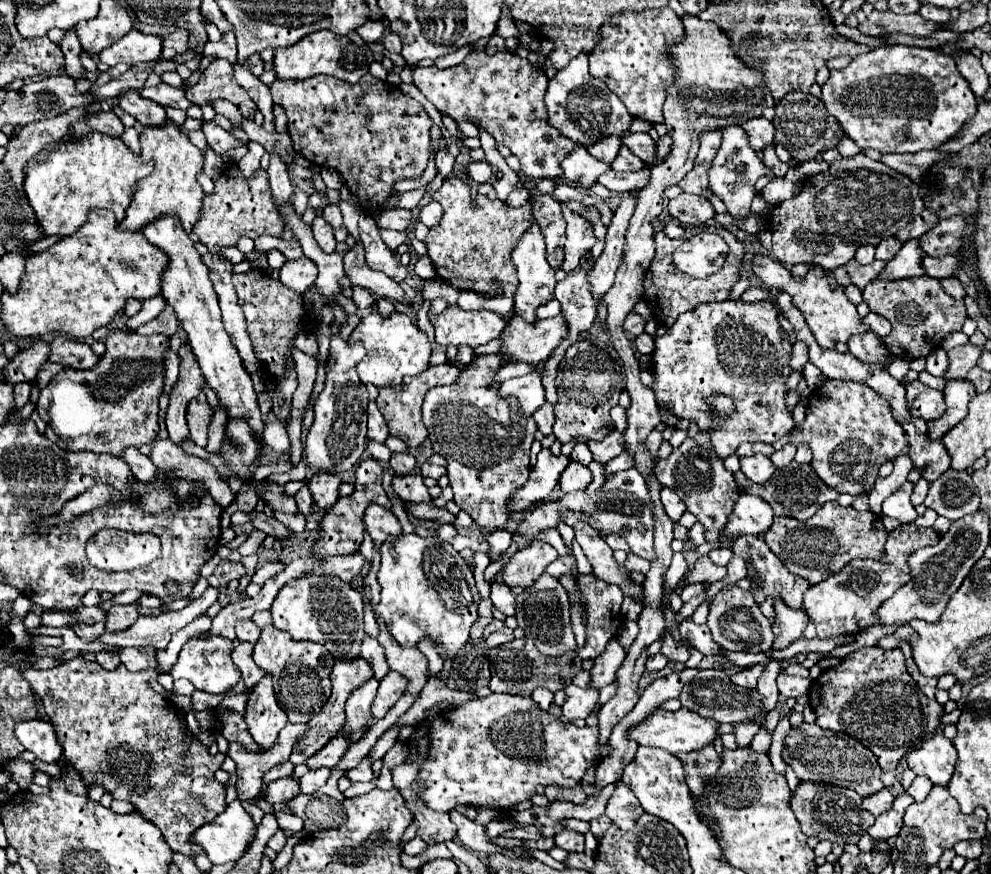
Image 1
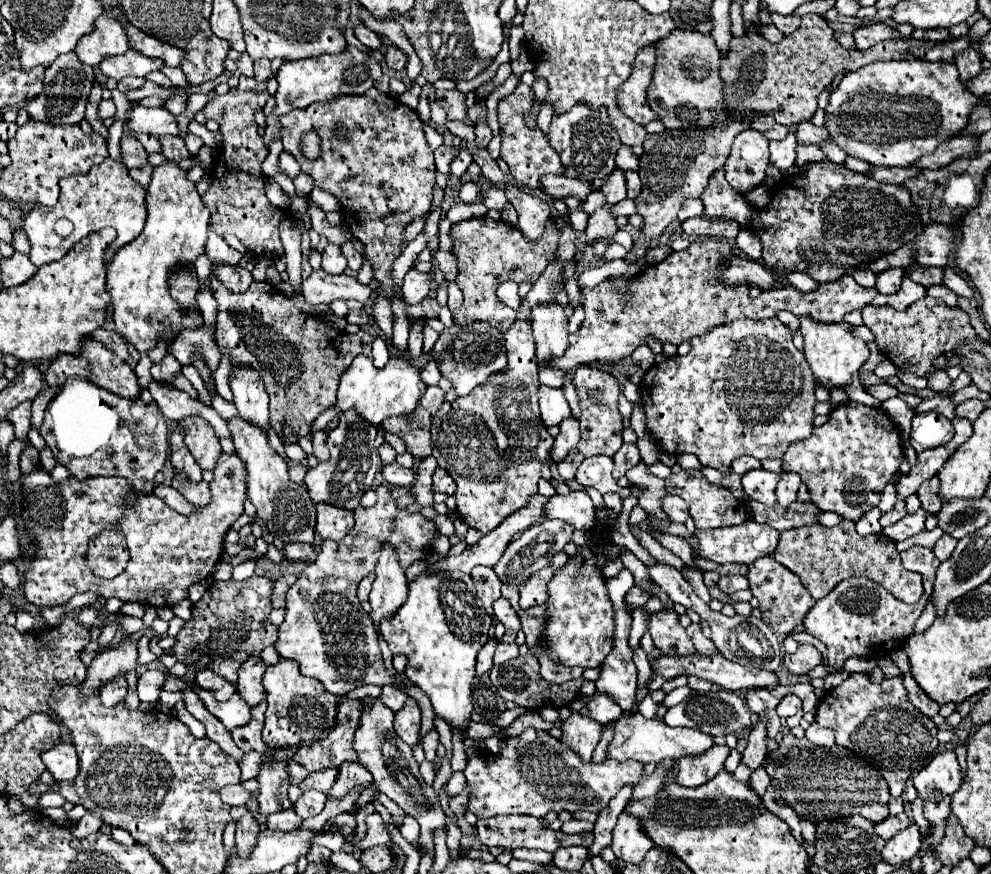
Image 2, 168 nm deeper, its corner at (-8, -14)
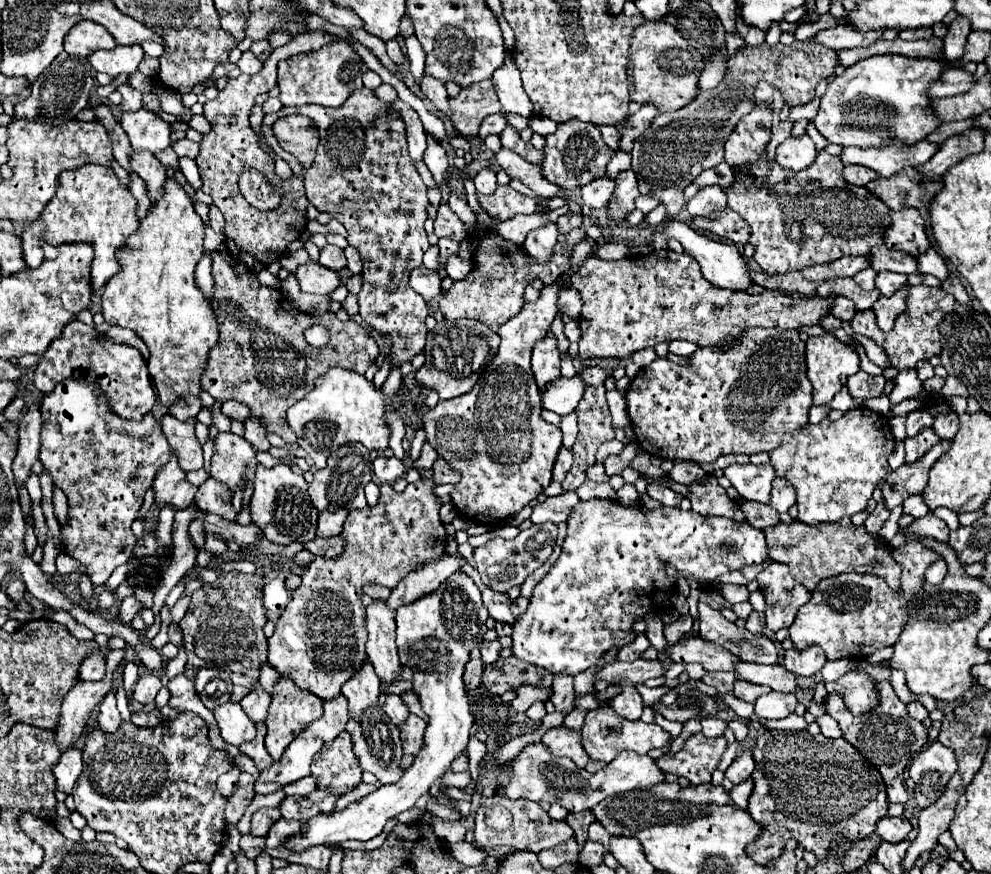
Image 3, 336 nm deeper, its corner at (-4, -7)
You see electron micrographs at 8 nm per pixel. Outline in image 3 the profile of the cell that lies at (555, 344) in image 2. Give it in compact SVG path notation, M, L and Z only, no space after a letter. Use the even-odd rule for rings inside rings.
M549 333L547 339L543 339L541 343L535 345L533 357L531 357L531 369L533 369L539 391L545 391L545 387L561 375L559 351L557 351L557 341L555 341L553 333Z

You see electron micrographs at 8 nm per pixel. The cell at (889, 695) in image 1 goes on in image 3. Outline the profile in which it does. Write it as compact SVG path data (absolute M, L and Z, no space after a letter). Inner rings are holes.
M881 681L877 685L877 689L881 693L879 707L873 709L871 713L865 713L865 717L851 715L851 711L845 709L839 693L833 693L827 697L827 713L843 729L843 737L847 741L851 741L851 745L855 745L855 749L859 749L859 753L863 753L863 757L867 757L879 769L879 773L885 781L885 787L887 787L889 803L903 803L905 805L909 799L909 791L905 787L903 773L905 773L905 767L909 765L909 761L915 757L915 753L919 753L929 743L927 729L917 719L909 717L907 707L899 701L899 697L895 695L889 681Z

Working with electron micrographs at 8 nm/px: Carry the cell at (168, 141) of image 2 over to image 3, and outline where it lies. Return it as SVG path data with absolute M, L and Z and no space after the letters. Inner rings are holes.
M181 139L181 141L177 141L177 143L173 145L173 149L175 149L175 153L177 153L179 157L181 157L181 155L187 155L187 157L195 159L197 153L199 153L199 143L189 141L189 139Z

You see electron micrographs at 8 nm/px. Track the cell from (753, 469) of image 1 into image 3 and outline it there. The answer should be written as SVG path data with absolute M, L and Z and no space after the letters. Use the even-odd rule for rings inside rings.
M735 463L735 465L729 465L723 473L743 499L765 503L765 505L769 503L771 481L775 479L775 473L769 463L765 465L753 465L753 463L737 465Z

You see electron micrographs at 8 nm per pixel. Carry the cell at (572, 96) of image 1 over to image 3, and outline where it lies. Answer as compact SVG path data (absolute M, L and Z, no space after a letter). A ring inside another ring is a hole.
M569 121L567 125L559 125L553 135L547 135L545 145L545 159L541 163L541 173L547 181L563 187L563 189L577 189L583 187L607 173L607 163L615 155L611 147L599 137L599 129L595 125L587 125L583 121Z

